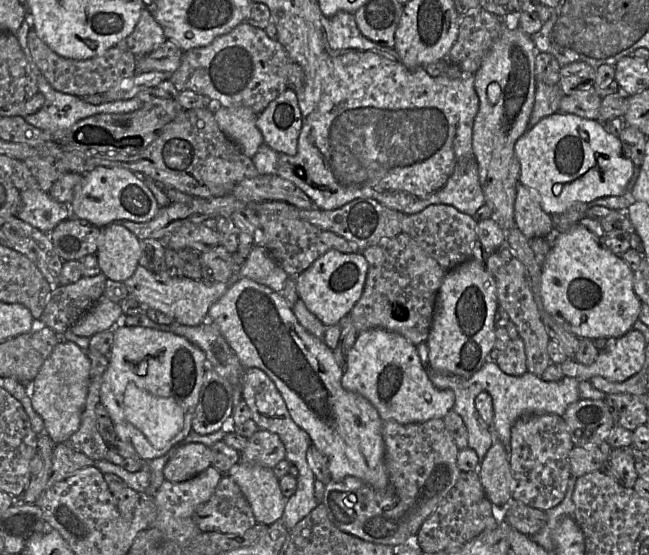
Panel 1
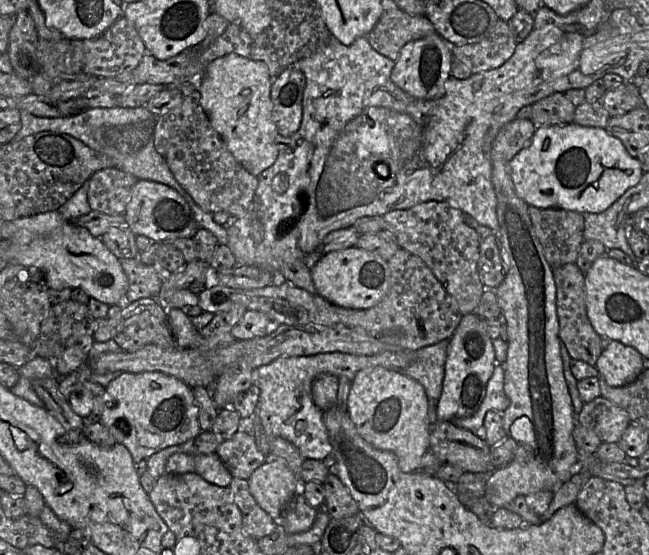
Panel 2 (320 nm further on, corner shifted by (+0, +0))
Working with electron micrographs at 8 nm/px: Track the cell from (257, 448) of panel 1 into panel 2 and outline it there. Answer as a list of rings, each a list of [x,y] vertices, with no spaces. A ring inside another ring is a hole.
[[[238,431],[231,438],[223,440],[216,454],[233,477],[245,480],[248,480],[252,473],[266,462],[266,456],[258,449],[254,437],[245,431]]]

